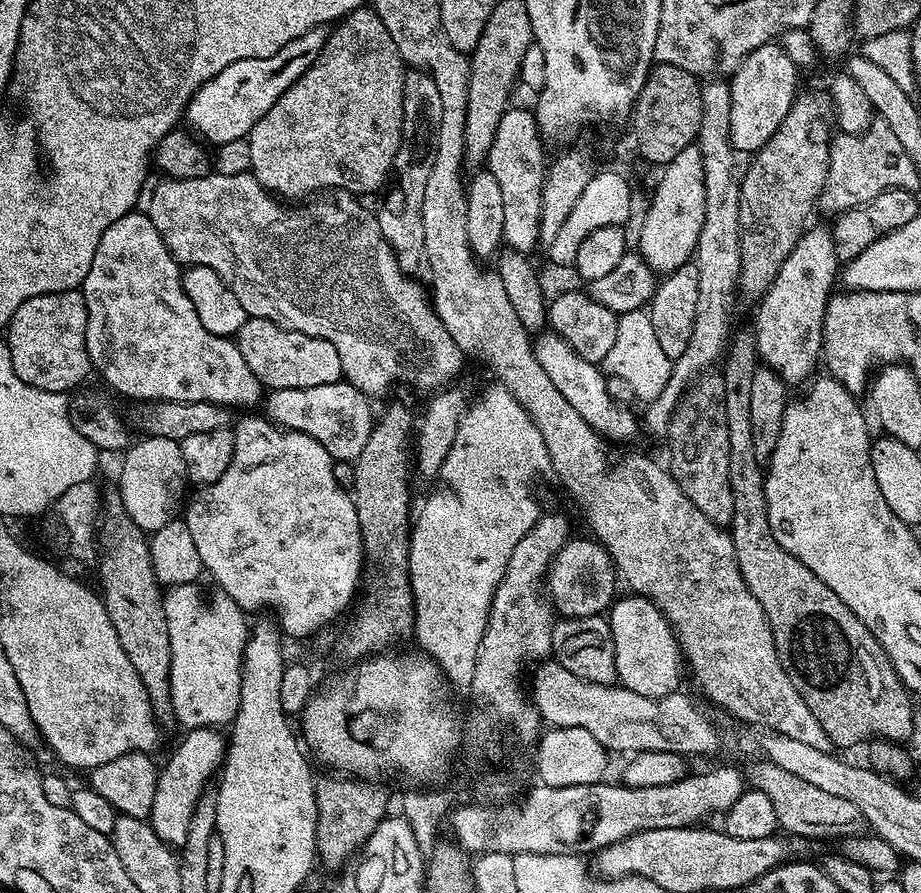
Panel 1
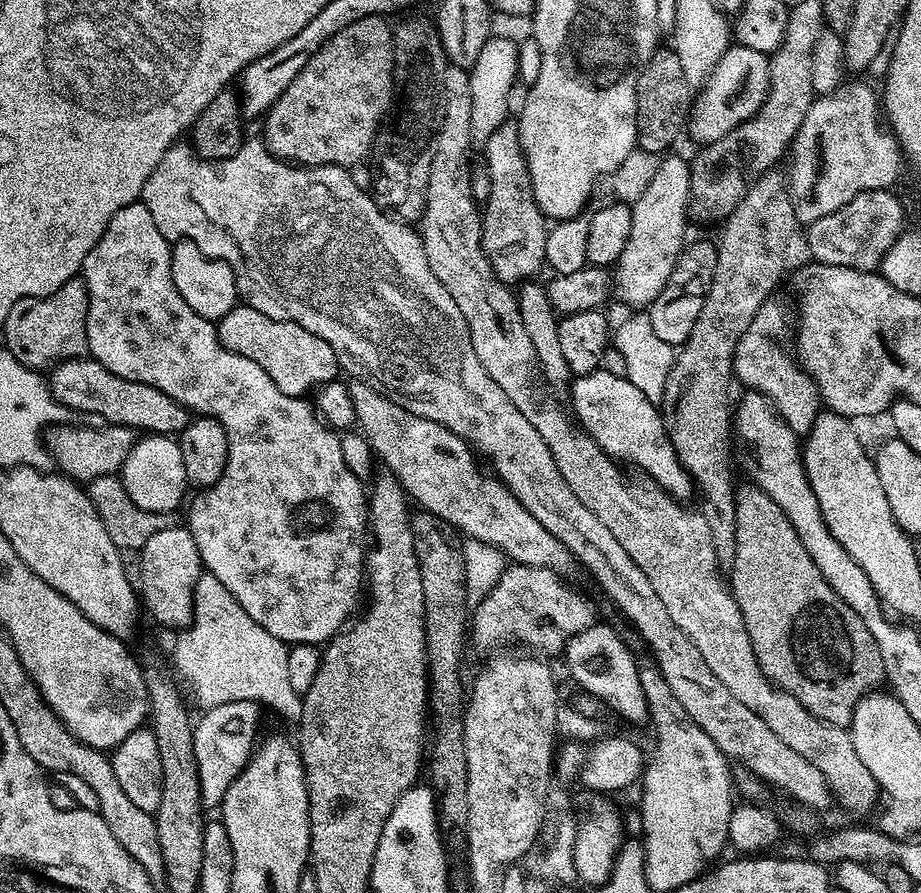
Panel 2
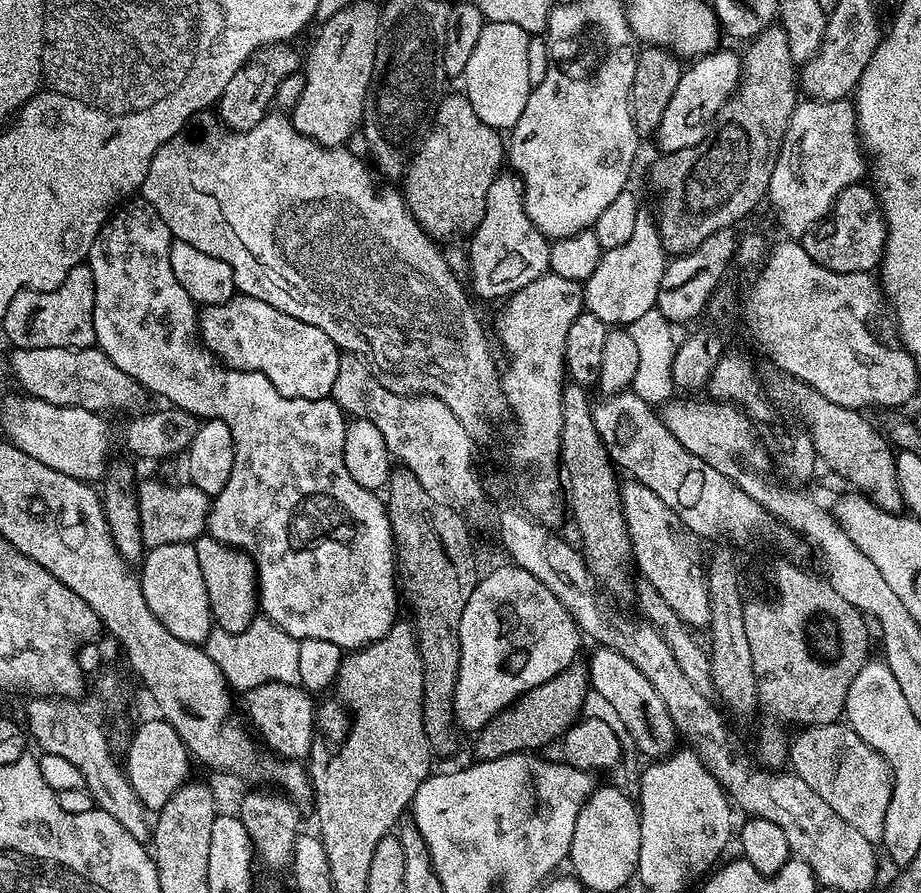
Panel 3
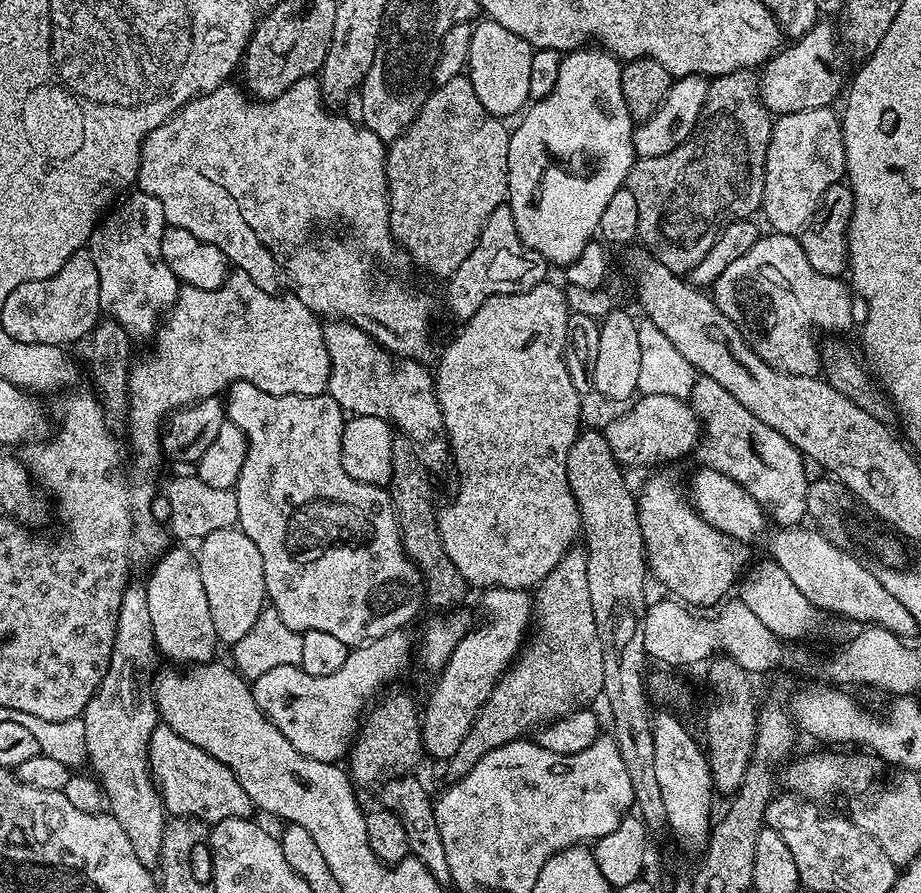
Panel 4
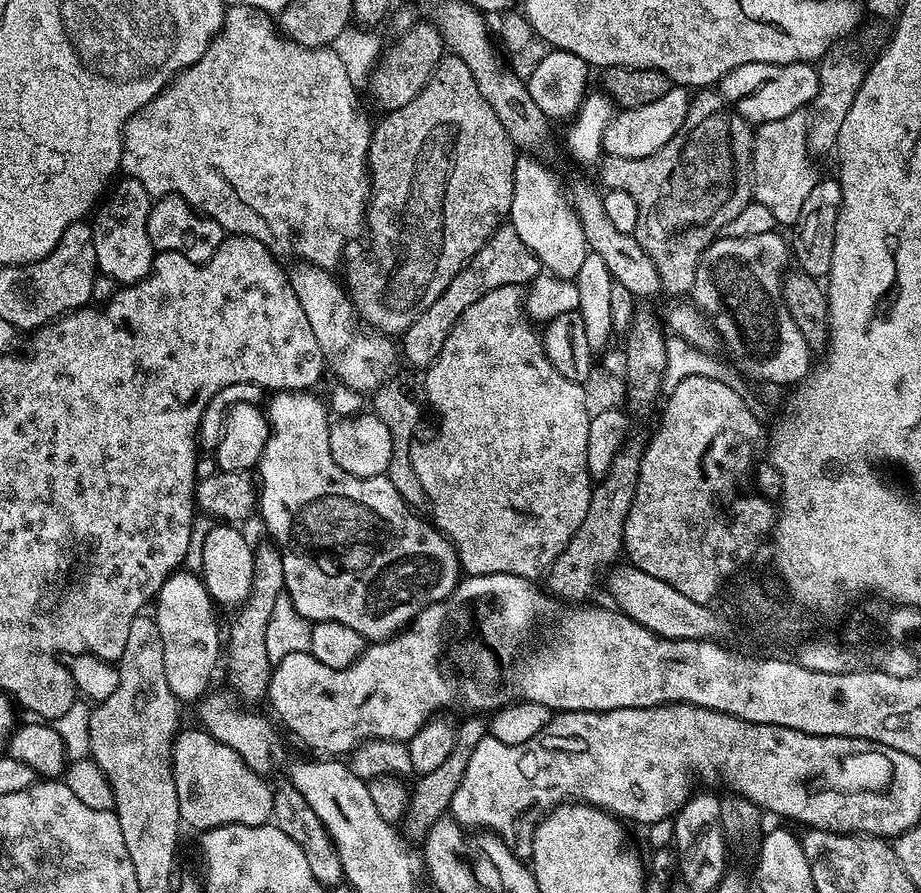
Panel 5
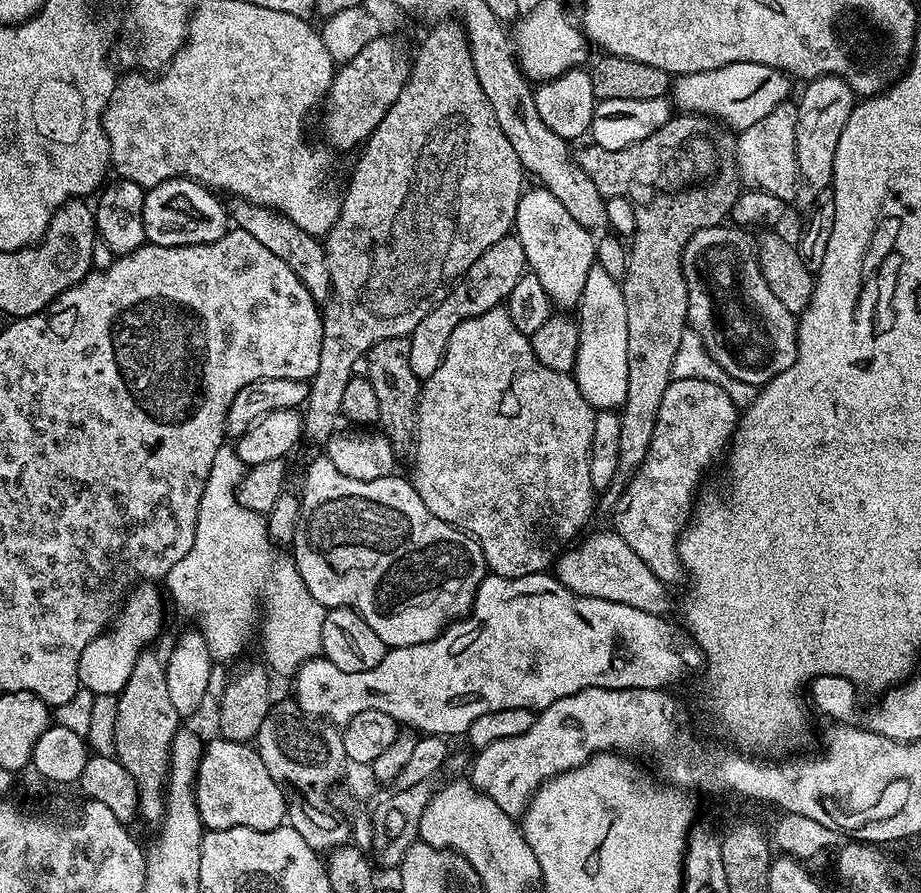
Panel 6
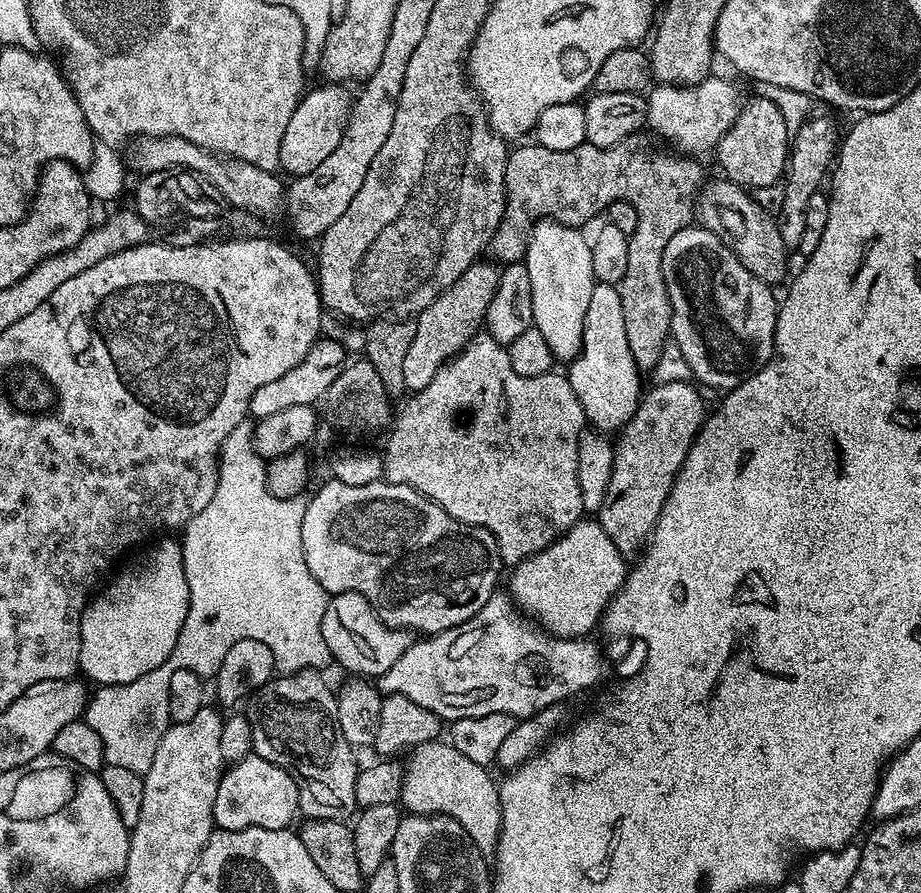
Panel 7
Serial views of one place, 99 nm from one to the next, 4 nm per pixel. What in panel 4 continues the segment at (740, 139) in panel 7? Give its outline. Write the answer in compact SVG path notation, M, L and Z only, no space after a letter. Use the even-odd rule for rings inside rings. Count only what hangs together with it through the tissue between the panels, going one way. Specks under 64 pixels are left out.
M831 107L798 111L796 114L777 117L773 121L764 167L761 213L766 216L770 228L775 232L799 235L816 212L822 194L845 177L841 119L832 111ZM804 124L808 124L808 136L816 140L816 144L808 148L808 160L812 160L808 168L816 168L816 176L804 176L804 172L800 172L800 164L804 164L804 160L800 160L800 140L804 140Z

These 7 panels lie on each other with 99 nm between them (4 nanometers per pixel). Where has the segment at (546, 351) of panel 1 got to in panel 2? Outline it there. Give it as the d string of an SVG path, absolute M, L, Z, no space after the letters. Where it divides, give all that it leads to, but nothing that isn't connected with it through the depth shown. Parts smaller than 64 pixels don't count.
M605 370L576 376L571 381L571 396L573 408L571 411L579 427L587 432L588 437L605 454L617 462L635 466L645 476L658 482L662 490L666 490L673 498L681 502L687 501L688 495L693 495L692 477L674 454L674 446L669 442L668 432L664 429L661 409L652 404L650 398L646 398L646 394L638 390L638 386L629 382L627 376L616 376Z

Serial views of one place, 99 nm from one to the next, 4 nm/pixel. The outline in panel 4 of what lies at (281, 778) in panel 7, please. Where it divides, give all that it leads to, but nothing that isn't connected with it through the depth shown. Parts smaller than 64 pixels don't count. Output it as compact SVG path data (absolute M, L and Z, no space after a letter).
M162 722L150 734L148 762L151 778L155 780L169 817L192 816L211 826L223 820L242 820L253 815L252 799L242 790L236 775L218 762L218 758L210 758L206 750L198 750L198 746L186 742L186 738L174 734L174 730Z

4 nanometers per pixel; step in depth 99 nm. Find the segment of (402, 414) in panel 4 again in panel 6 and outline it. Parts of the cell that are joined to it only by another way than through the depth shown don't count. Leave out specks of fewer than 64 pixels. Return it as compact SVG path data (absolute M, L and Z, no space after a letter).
M237 199L233 204L236 205L232 208L233 221L231 223L237 228L246 230L246 234L251 234L256 241L262 242L262 246L266 246L266 250L270 250L270 254L282 258L282 262L286 262L286 266L290 266L290 270L298 276L302 286L306 288L313 300L327 301L332 287L326 270L323 243L317 237L306 235L301 228L294 226L294 222L287 220L279 212L263 208L261 204L250 204L247 200L241 199Z

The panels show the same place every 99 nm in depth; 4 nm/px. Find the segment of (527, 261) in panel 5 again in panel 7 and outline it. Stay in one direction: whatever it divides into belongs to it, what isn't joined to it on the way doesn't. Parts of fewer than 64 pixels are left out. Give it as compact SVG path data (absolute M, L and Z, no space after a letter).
M484 263L470 265L454 286L447 288L415 317L414 342L410 342L410 350L402 365L404 387L409 393L415 394L430 386L430 378L438 374L442 365L456 356L485 327L488 307L500 285L501 269L495 263Z

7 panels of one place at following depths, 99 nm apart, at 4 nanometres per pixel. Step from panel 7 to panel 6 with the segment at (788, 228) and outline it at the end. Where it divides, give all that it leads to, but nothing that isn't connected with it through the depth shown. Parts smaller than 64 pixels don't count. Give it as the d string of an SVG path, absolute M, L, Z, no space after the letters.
M820 76L817 80L809 80L803 85L804 93L796 104L797 108L797 130L794 133L794 154L796 155L796 175L798 183L794 199L795 206L801 210L811 208L814 198L822 194L832 183L834 174L834 154L838 150L838 138L842 138L842 129L846 126L846 118L850 118L853 108L858 103L855 92L850 90L850 86L842 78L837 76Z

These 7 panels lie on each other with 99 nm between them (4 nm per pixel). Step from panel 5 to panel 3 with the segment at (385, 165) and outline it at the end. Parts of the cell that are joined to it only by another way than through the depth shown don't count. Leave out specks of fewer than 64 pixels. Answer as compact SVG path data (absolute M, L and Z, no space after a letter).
M448 94L440 101L432 128L402 177L402 195L408 212L433 240L443 242L459 232L471 234L482 222L486 194L490 194L494 178L506 164L506 144L500 138L499 131L478 119L465 95Z

